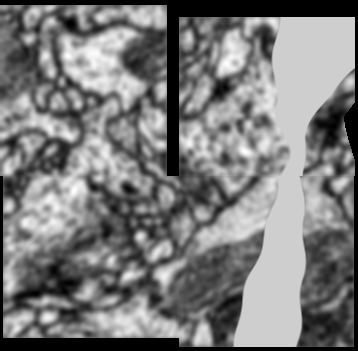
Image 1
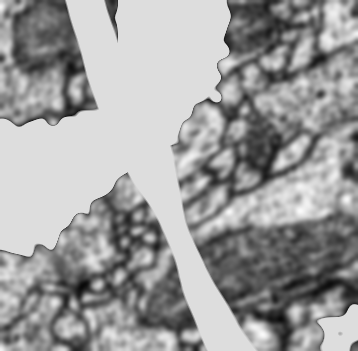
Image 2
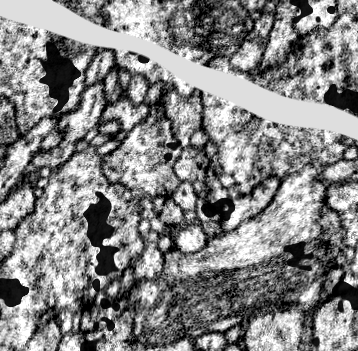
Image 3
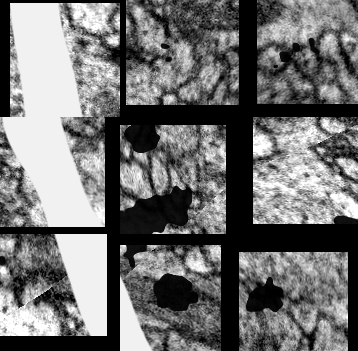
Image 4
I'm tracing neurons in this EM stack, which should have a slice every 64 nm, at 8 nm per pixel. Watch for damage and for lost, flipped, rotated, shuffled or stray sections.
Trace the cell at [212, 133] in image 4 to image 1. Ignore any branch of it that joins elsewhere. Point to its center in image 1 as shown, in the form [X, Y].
[107, 175]

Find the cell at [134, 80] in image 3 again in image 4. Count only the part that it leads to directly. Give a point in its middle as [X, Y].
[270, 59]

